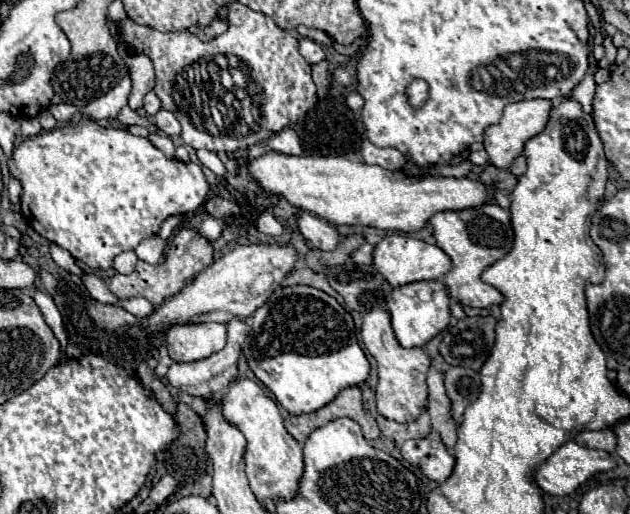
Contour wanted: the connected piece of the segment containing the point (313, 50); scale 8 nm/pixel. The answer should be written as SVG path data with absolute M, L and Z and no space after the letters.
M299 36L299 52L309 64L317 64L317 62L321 62L325 58L323 48L317 42L313 42L309 38L303 38L303 36Z

